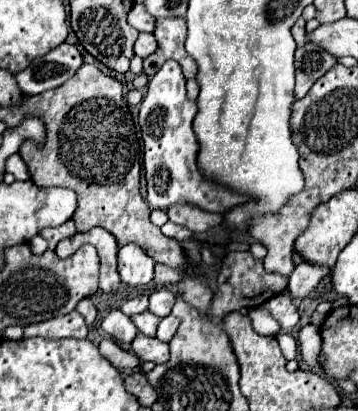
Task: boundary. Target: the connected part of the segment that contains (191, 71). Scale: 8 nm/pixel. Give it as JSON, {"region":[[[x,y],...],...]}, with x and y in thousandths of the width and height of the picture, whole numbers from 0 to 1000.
{"region":[[[439,46],[427,85],[439,95],[444,114],[439,114],[439,124],[427,134],[416,134],[399,148],[399,178],[411,187],[427,187],[466,144],[489,144],[511,163],[517,192],[545,187],[550,158],[534,148],[534,139],[522,134],[522,124],[511,114],[517,90],[522,90],[517,46]]]}

